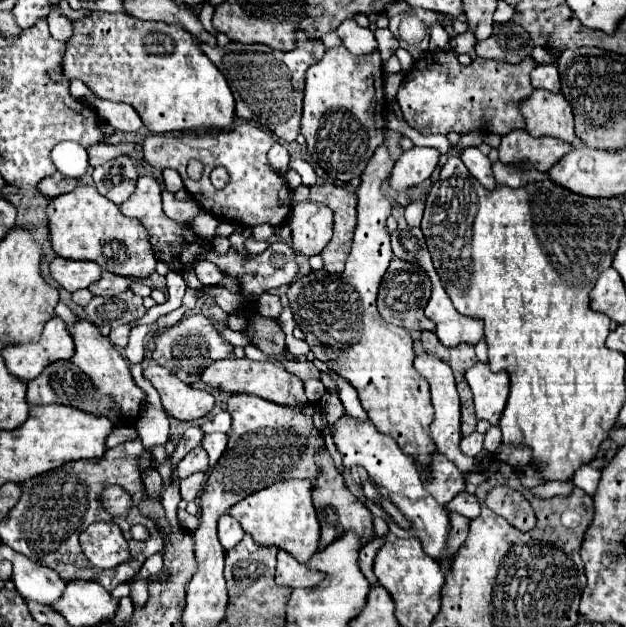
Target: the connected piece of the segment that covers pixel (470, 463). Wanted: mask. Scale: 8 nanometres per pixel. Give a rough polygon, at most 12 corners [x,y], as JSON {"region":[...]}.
{"region":[[415,357],[431,387],[429,435],[441,455],[469,473],[475,459],[459,449],[461,415],[451,367]]}

